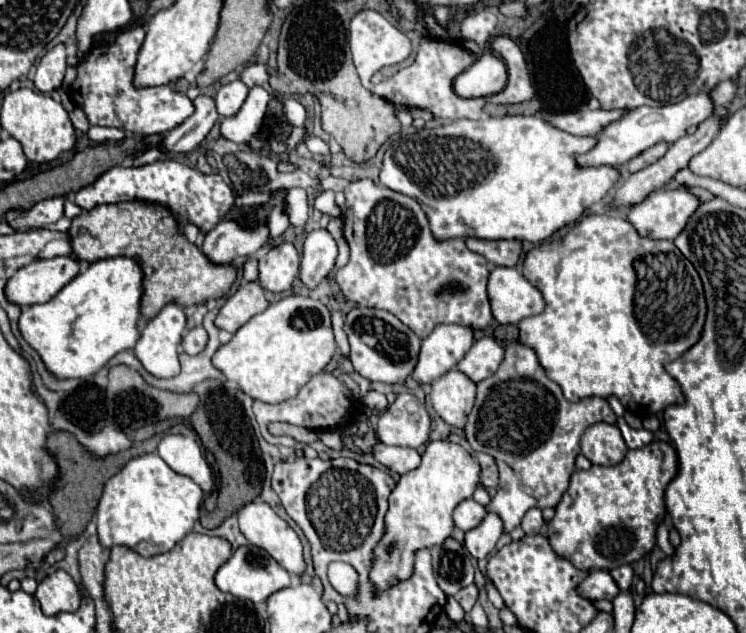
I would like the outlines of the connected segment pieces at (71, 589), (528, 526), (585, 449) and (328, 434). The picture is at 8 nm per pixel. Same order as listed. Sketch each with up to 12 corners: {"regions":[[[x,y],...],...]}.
{"regions":[[[64,570],[46,576],[36,590],[48,616],[76,612],[80,590]],[[532,508],[522,518],[526,534],[538,534],[544,526],[542,510]],[[598,422],[580,440],[592,464],[620,464],[628,446],[618,426]],[[338,430],[320,432],[322,440],[332,450],[342,450]]]}

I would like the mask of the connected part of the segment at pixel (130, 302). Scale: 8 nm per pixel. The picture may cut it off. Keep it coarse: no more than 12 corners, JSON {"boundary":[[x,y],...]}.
{"boundary":[[88,266],[18,328],[58,380],[138,342],[142,272]]}

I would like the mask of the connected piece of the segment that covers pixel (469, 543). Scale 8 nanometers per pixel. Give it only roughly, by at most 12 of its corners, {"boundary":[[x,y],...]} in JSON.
{"boundary":[[488,512],[466,532],[464,548],[480,560],[502,536],[502,520]]}

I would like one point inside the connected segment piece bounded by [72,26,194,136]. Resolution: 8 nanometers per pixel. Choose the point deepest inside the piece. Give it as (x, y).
(103, 87)

